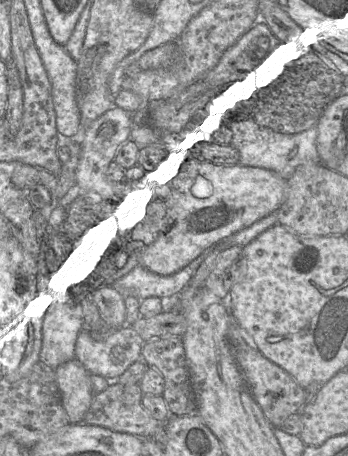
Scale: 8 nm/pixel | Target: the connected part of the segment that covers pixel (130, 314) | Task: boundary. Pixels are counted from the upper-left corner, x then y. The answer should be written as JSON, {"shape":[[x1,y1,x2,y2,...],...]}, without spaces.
{"shape":[[125,296,125,324,120,328,110,331,107,337,95,340,83,328,78,332,75,342,75,359,91,374,91,385,94,394,104,390,109,381,116,380,129,365,141,359,141,348,143,342,132,328,139,315,140,300,133,296]]}

